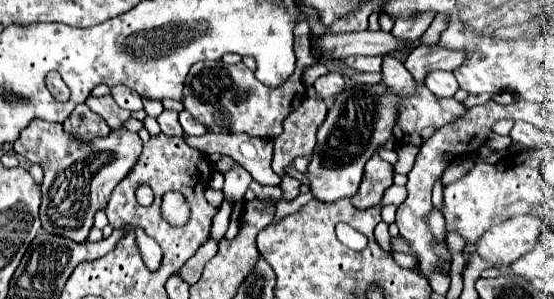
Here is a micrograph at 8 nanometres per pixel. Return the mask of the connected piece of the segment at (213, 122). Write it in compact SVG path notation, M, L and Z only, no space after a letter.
M299 19L295 23L293 35L297 39L295 55L297 67L295 73L287 79L287 83L269 89L265 87L251 69L243 63L225 65L223 61L201 61L195 63L187 75L185 89L183 89L183 105L185 111L191 113L199 123L207 127L211 133L247 133L251 137L261 139L275 139L283 131L283 119L301 104L306 87L302 81L301 73L305 67L317 63L311 57L311 39L309 39L309 25L307 21Z

